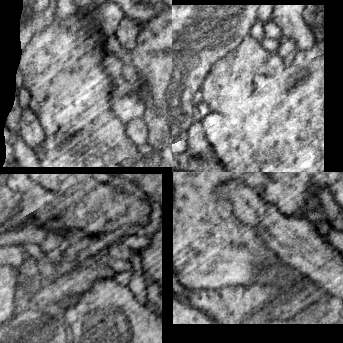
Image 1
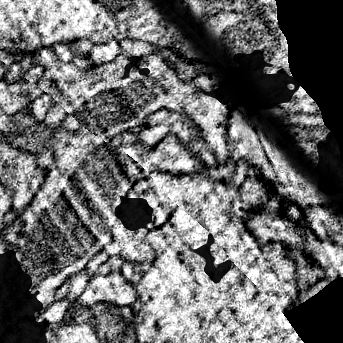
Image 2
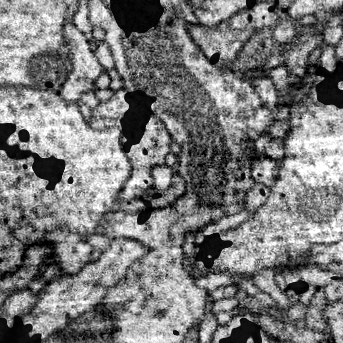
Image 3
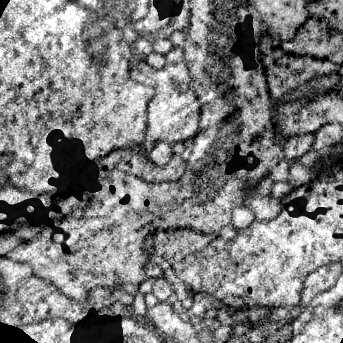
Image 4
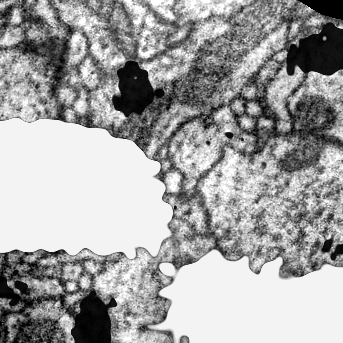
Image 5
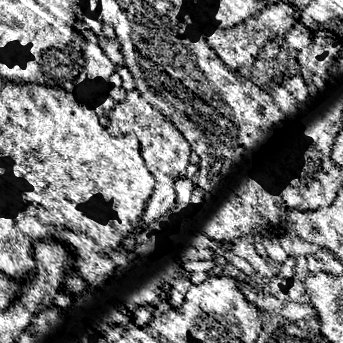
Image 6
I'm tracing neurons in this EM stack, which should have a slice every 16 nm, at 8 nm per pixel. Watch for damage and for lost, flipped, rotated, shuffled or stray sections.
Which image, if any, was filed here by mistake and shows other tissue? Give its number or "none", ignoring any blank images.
none

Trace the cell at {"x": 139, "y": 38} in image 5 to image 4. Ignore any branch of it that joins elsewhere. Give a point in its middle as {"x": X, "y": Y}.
{"x": 284, "y": 72}

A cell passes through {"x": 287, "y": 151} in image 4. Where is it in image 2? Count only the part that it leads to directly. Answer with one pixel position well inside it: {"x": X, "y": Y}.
{"x": 57, "y": 115}

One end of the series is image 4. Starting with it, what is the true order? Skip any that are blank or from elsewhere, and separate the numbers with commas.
4, 5, 1, 3, 6, 2

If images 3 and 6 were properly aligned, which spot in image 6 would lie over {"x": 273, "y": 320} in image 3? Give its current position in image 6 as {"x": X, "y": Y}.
{"x": 252, "y": 288}

